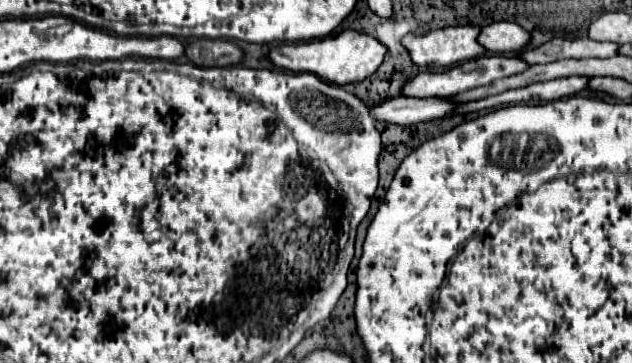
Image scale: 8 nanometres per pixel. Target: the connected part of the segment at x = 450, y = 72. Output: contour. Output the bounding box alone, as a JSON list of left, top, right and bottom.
[401,55,529,99]

